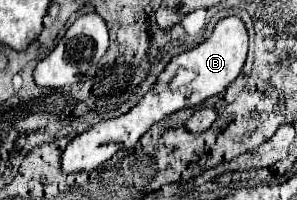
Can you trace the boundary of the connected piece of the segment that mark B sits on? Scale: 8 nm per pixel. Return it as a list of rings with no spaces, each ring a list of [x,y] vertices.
[[[229,16],[217,22],[213,34],[199,46],[195,46],[189,52],[183,52],[175,56],[167,68],[159,74],[155,86],[123,116],[115,120],[103,120],[95,124],[91,130],[75,136],[61,158],[61,168],[65,174],[79,172],[79,170],[93,170],[101,166],[107,158],[111,158],[117,150],[121,148],[131,148],[137,144],[137,140],[159,120],[165,116],[185,108],[185,106],[195,106],[201,104],[203,100],[223,92],[241,72],[245,58],[247,58],[247,46],[249,46],[249,36],[247,28],[241,18]]]

